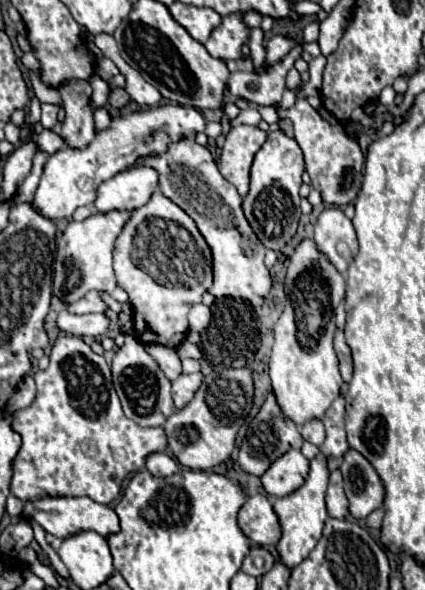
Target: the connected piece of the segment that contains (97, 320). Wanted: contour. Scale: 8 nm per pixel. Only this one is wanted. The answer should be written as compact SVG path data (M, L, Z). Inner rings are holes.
M62 310L58 314L58 328L74 334L74 336L106 336L108 328L110 328L110 318L106 314L84 314L84 316L76 316L70 314L66 310Z

